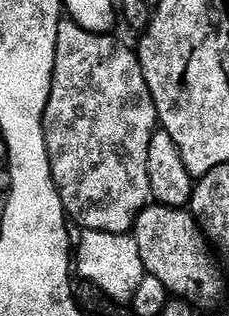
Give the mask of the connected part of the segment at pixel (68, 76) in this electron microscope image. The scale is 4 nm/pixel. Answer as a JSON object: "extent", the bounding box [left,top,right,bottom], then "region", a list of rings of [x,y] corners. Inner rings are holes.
{"extent":[42,19,159,234],"region":[[[63,19],[58,25],[56,35],[56,59],[54,60],[54,74],[52,75],[52,87],[48,95],[48,103],[44,111],[42,120],[44,127],[44,143],[48,151],[50,160],[50,174],[54,180],[54,185],[58,189],[58,194],[62,200],[62,205],[66,209],[66,216],[71,222],[79,225],[79,230],[100,231],[101,233],[124,233],[129,234],[134,228],[136,220],[143,209],[151,204],[150,184],[148,183],[148,147],[154,138],[156,130],[159,128],[158,112],[154,106],[152,95],[148,91],[148,83],[144,79],[144,71],[138,62],[138,54],[133,48],[121,45],[114,38],[114,35],[104,33],[89,33],[69,19]]]}

